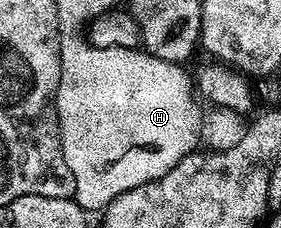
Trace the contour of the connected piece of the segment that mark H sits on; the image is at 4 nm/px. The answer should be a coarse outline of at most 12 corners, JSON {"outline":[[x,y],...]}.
{"outline":[[60,35],[73,199],[102,210],[200,147],[184,65]]}

